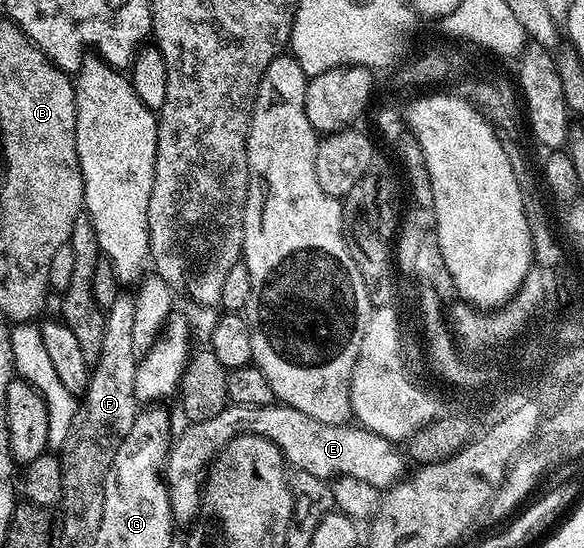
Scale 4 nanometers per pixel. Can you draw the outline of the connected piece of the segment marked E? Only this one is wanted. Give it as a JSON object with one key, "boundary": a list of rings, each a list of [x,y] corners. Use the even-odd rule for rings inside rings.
{"boundary":[[[230,403],[223,411],[219,411],[219,415],[192,422],[189,429],[172,442],[163,477],[167,482],[174,522],[196,521],[197,512],[201,509],[203,474],[218,451],[233,437],[244,433],[258,433],[271,439],[271,443],[280,447],[286,462],[293,469],[302,469],[316,477],[354,477],[363,479],[363,483],[371,483],[378,491],[388,491],[407,473],[406,454],[402,450],[401,454],[394,442],[383,439],[356,423],[319,423],[319,419],[311,419],[311,415],[303,415],[303,411],[295,411],[295,407],[280,403],[263,407]]]}

